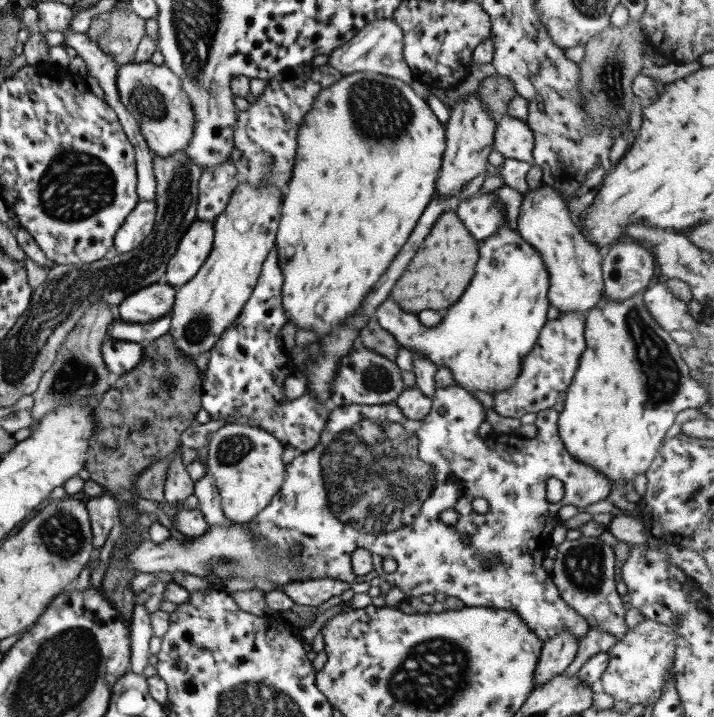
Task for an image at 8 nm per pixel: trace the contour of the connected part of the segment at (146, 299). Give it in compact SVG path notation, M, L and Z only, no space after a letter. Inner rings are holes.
M163 281L144 286L141 290L133 292L132 295L121 300L117 308L114 309L115 317L128 324L140 324L157 320L163 315L169 316L172 312L174 292L175 288Z

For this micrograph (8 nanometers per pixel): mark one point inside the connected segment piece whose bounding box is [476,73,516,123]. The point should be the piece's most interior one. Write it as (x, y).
(496, 91)

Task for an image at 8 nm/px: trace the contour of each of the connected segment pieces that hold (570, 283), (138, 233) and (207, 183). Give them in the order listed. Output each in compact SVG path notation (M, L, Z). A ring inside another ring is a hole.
M541 183L534 190L522 193L516 229L543 259L549 275L548 302L561 313L585 313L602 295L602 253L585 240L580 228L571 222L567 209L566 202L556 190Z
M154 199L138 200L114 234L112 253L124 253L139 248L144 236L149 234L153 226L155 211Z
M230 160L205 167L198 178L196 218L212 221L221 214L240 182L238 172Z

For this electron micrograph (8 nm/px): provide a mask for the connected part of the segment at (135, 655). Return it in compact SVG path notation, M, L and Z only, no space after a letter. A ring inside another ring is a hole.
M135 604L130 622L130 663L127 672L142 674L148 664L147 657L154 650L154 643L149 613L143 604Z

